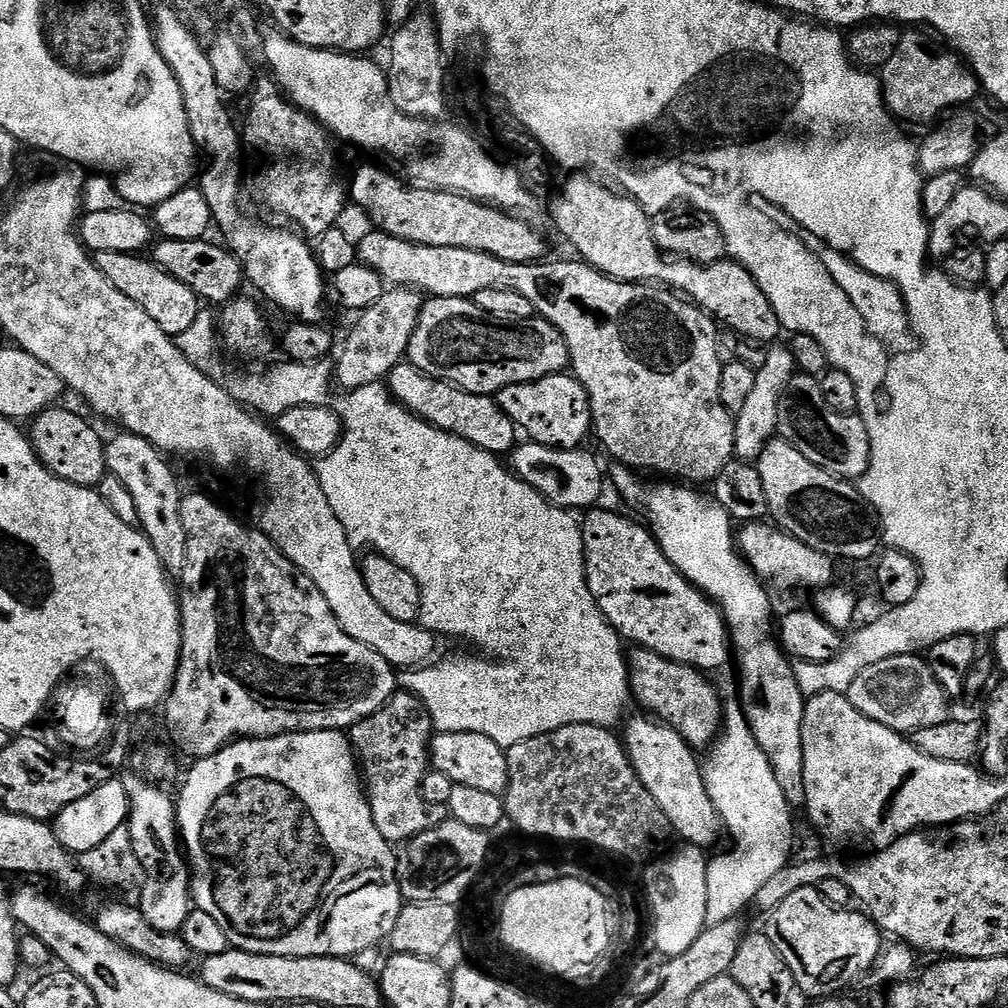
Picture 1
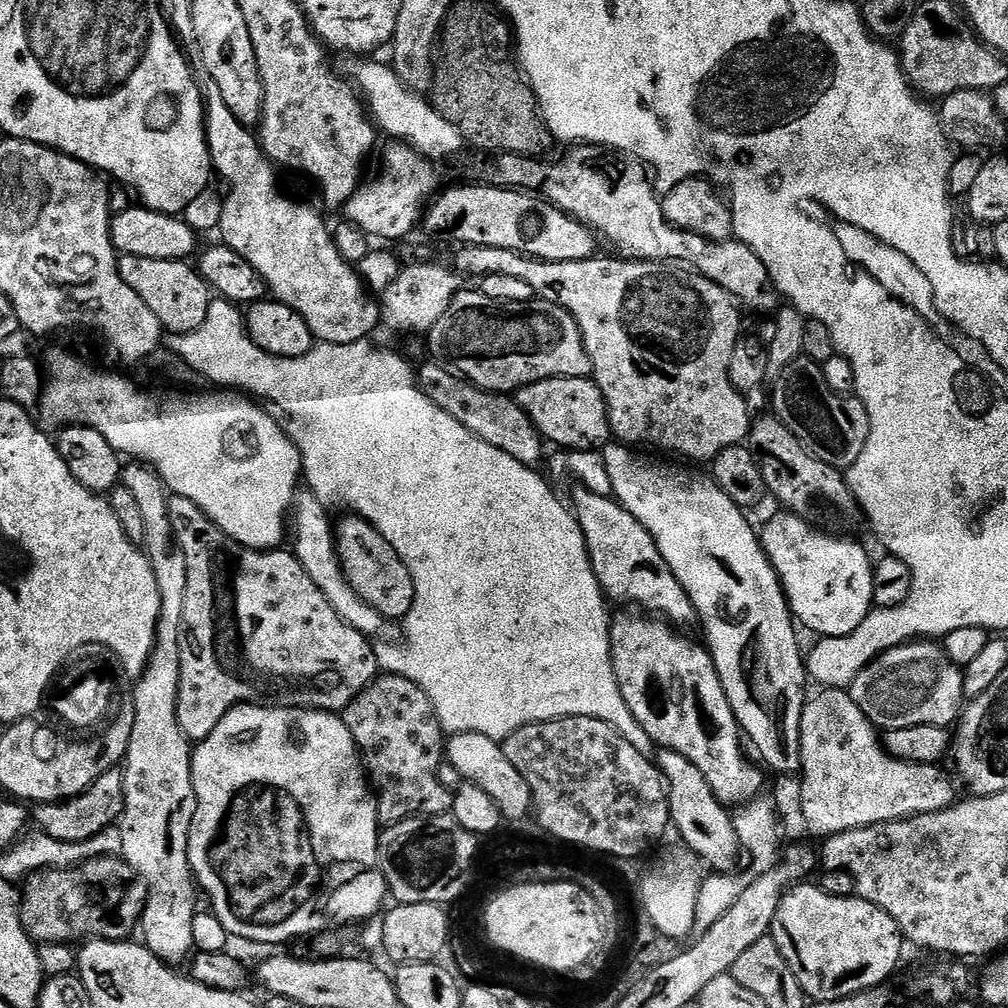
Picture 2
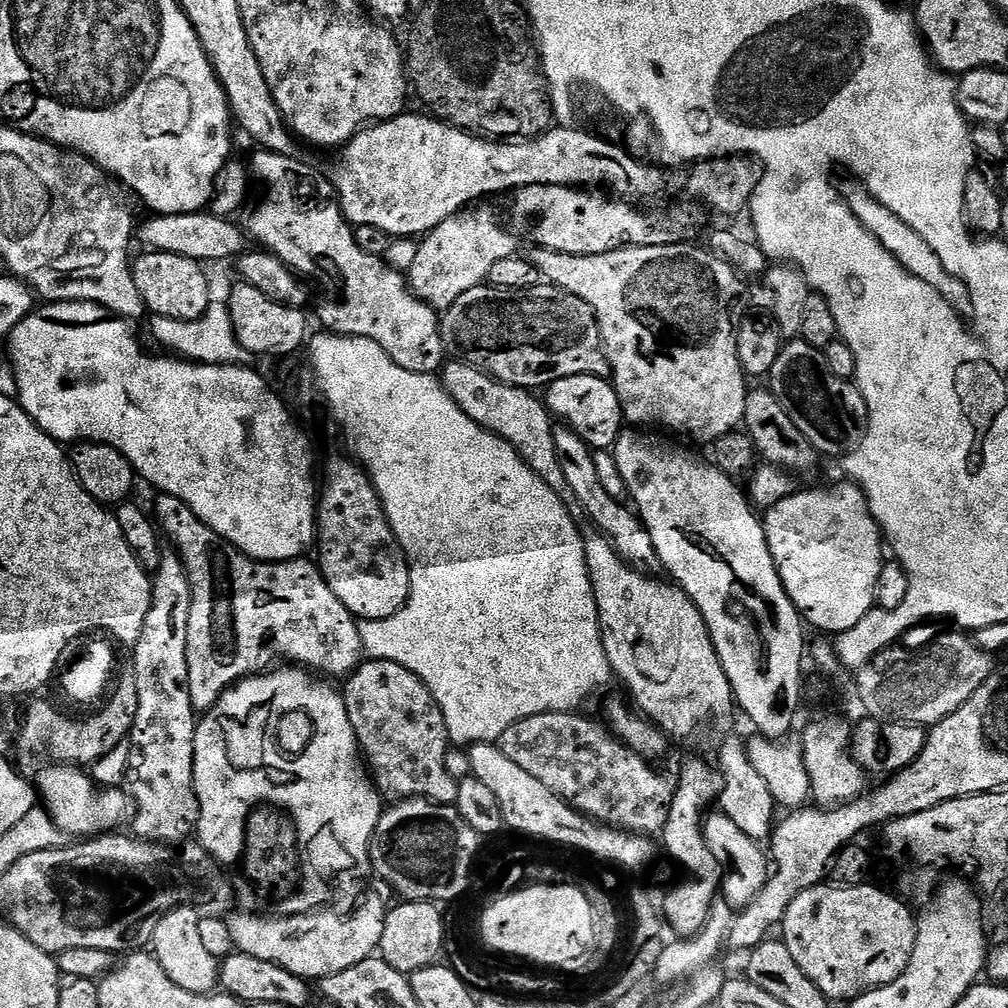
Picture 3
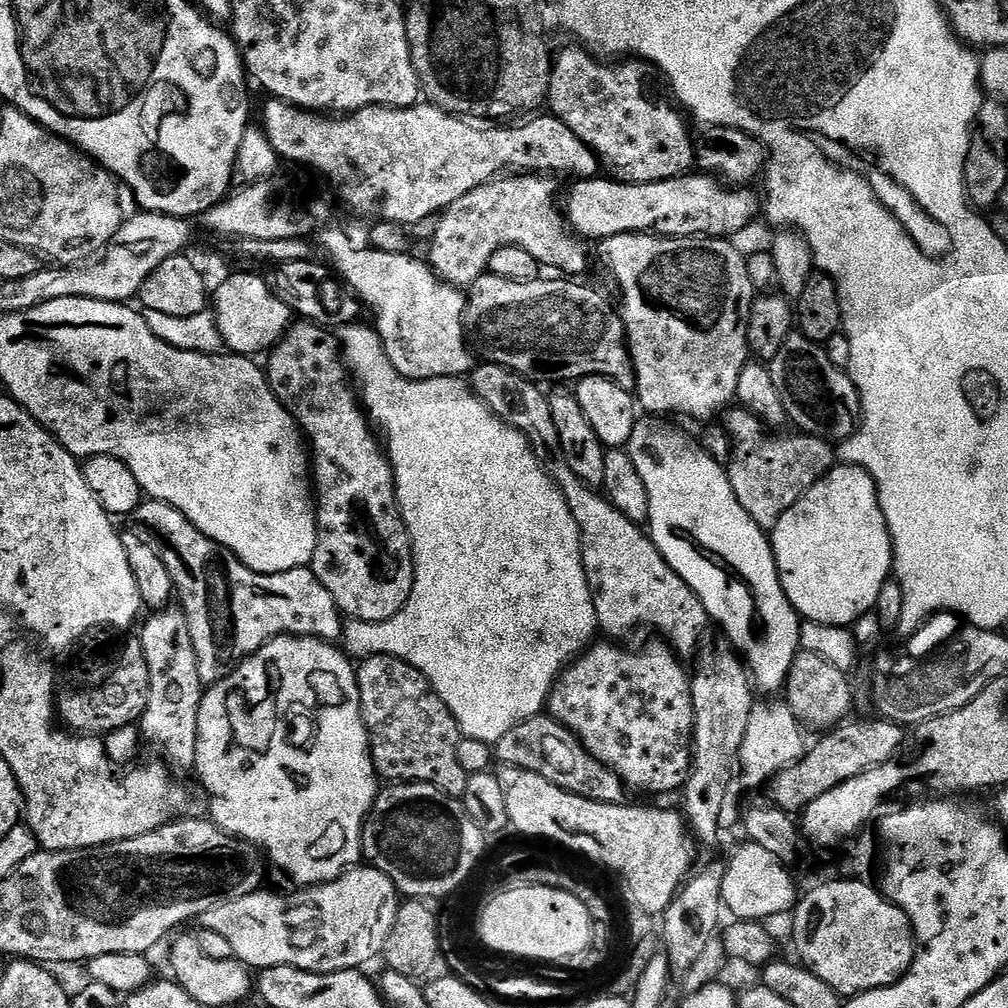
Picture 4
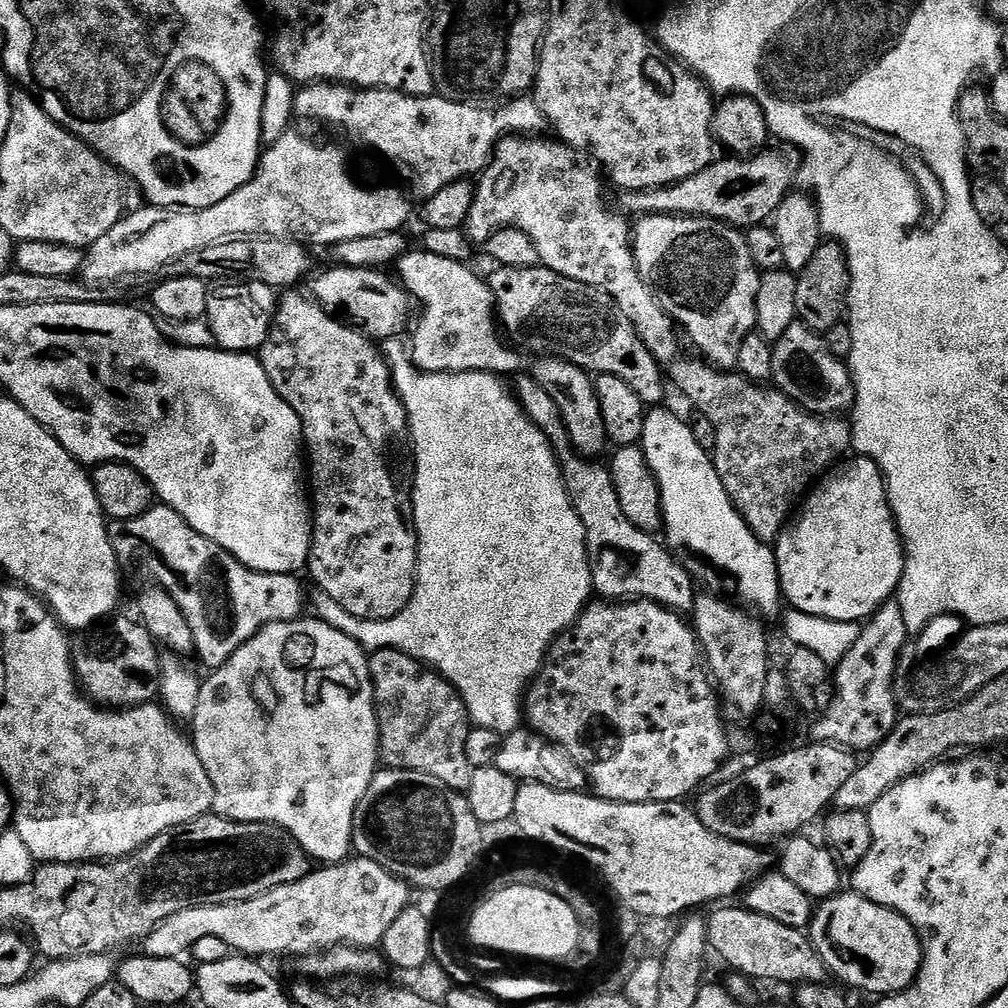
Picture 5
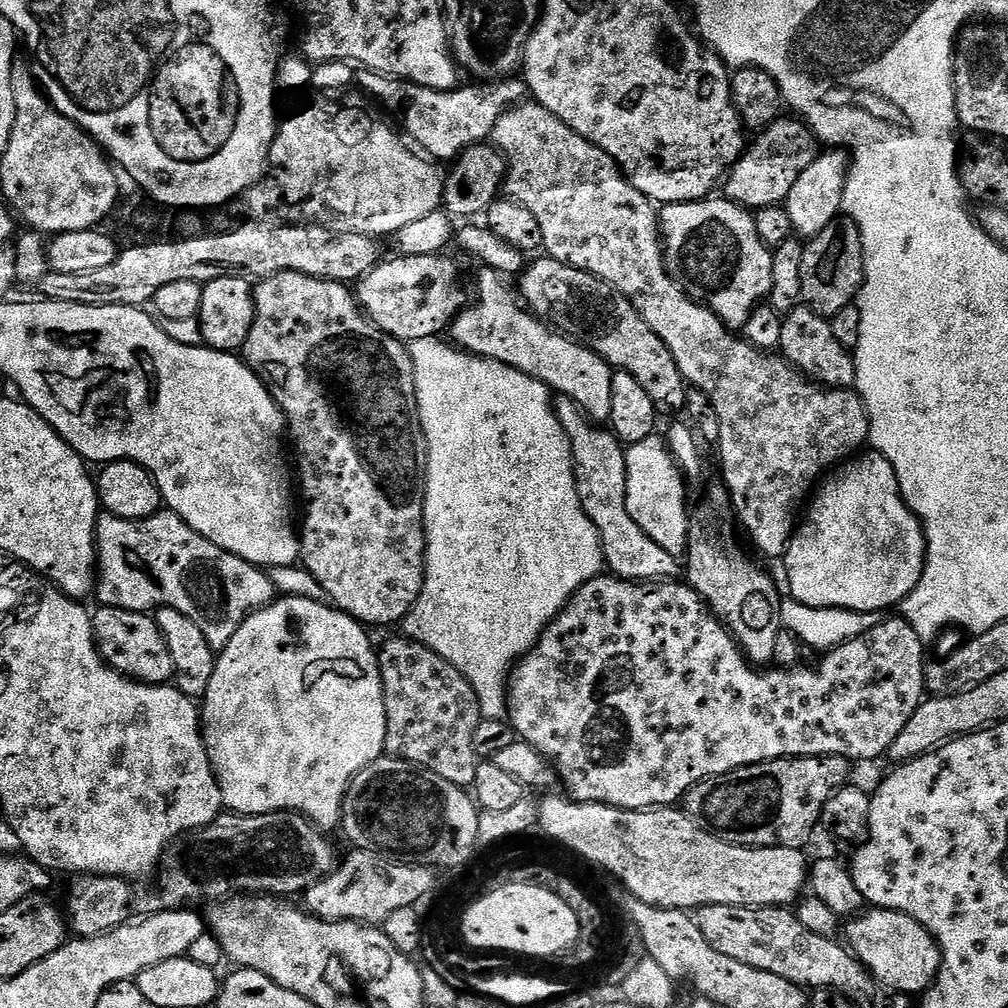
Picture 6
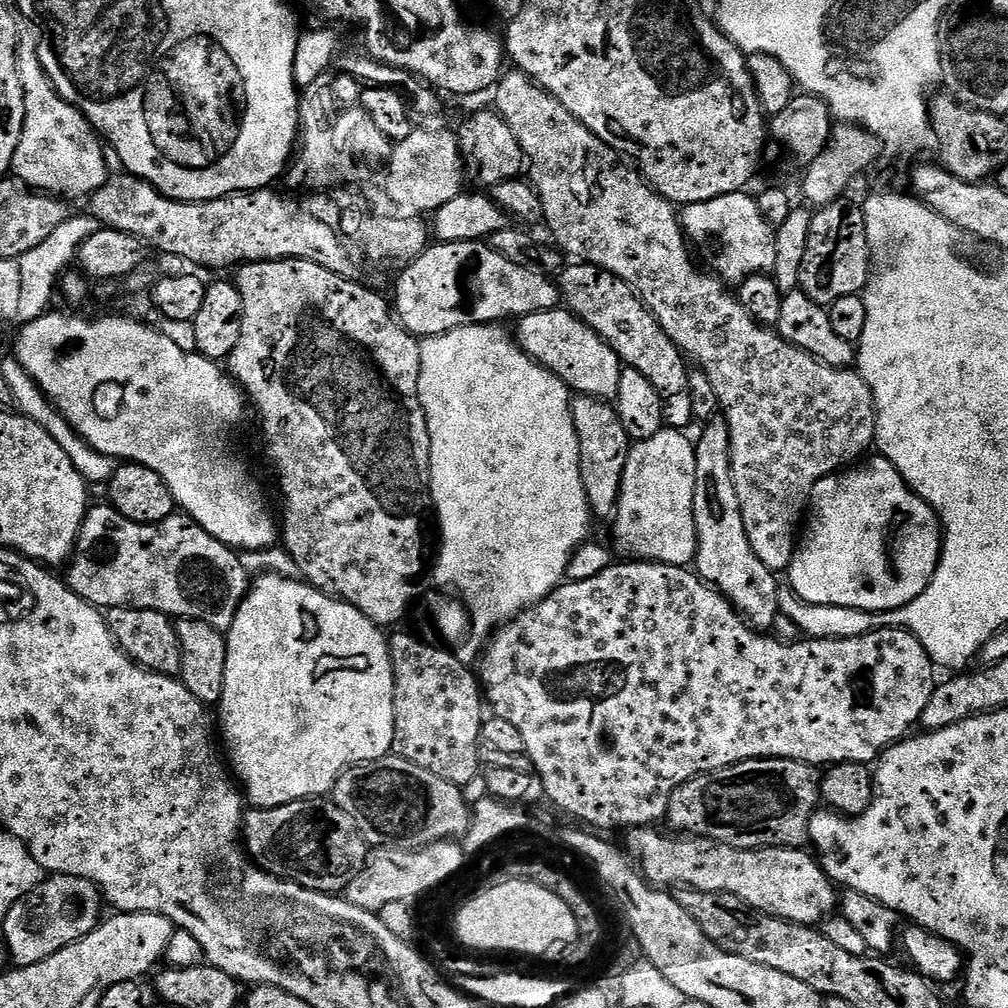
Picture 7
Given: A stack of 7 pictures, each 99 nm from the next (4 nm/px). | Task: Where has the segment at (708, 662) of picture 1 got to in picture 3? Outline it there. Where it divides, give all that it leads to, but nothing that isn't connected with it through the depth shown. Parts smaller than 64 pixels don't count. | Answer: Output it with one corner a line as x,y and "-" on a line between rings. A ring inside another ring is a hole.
560,426
554,431
554,446
558,450
558,466
562,466
562,474
566,474
566,482
570,490
574,490
574,498
578,498
585,517
591,521
596,531
601,532
620,557
633,568
641,570
652,570
648,568
654,566
656,568
658,561
650,534
631,507
623,508
625,505
621,501
610,498
610,494
602,490
602,482
598,482
598,470
592,461
594,452
588,447
588,443
578,438
578,434
574,434
572,428

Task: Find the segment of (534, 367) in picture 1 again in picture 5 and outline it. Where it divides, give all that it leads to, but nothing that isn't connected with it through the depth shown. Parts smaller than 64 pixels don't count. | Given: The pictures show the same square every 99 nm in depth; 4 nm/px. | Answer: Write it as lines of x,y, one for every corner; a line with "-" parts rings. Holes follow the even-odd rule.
543,266
497,267
495,271
487,281
496,299
496,315
503,331
508,331
525,353
558,356
589,374
614,374
614,378
622,378
622,382
630,385
645,406
665,403
666,372
660,369
661,361
645,346
630,318
618,310
610,294
574,282
574,278
562,278
562,274

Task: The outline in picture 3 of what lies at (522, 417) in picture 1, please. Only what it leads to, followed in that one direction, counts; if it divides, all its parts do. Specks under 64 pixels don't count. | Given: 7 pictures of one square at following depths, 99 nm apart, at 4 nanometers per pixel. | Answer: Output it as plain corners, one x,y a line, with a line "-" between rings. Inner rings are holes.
602,376
558,378
548,385
542,399
549,413
572,428
593,450
612,450
626,424
616,387

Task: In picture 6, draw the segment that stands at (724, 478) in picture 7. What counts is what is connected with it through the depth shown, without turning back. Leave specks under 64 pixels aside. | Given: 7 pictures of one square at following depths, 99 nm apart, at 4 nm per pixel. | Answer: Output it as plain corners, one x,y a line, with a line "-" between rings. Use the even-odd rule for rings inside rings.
716,482
708,488
708,508
695,509
694,515
691,517
690,523
688,525
688,546
686,549
686,576
688,572
688,577
686,577
686,583
692,591
698,593
700,599
704,601
709,612
720,621
721,624
727,629
729,635
732,636
732,639
736,641
737,647
740,648
740,651
744,653
749,664
753,666
768,666
772,664
772,659
774,658
774,642
778,638
778,634
782,630
782,625
780,622
780,606
778,601
781,599
782,593
776,589
776,584
743,552
740,548
735,548
732,545
732,528
728,525
728,516
730,520
730,501
728,499
728,489
724,487
723,483

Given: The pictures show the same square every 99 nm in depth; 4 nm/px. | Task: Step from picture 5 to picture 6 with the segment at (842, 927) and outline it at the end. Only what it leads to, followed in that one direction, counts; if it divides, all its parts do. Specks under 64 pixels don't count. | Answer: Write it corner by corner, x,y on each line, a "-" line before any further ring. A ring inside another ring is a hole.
873,907
843,925
842,940
860,965
889,993
923,994
936,981
940,969
940,947
926,926
906,914

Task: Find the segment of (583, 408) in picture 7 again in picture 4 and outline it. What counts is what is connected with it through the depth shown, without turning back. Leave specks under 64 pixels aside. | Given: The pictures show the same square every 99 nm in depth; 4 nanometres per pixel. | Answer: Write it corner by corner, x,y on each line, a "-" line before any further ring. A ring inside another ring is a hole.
487,362
473,367
470,387
499,420
517,428
537,453
554,452
556,455
546,460
546,468
568,499
574,522
578,522
580,553
592,591
599,631
608,635
605,637
620,638
616,636
628,636
635,628
653,628
665,636
661,637
681,657
688,658
692,651
693,655
701,647
704,631
710,628
698,594
678,578
641,525
626,518
626,514
616,509
607,495
583,484
574,470
570,470
563,455
556,454
560,452
558,430
554,430
554,418
550,414
552,401
546,392
544,396
540,389
543,387
508,368

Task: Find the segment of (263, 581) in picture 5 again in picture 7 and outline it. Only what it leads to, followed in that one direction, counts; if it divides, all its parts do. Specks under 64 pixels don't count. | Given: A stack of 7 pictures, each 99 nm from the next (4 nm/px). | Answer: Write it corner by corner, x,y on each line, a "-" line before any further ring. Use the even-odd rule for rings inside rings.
104,504
89,507
84,525
80,527
80,537
76,539
76,551
66,568
66,583
78,598
101,610
141,608
158,610
173,618
201,620
221,630
232,625
236,608
250,587
248,571
233,549
206,534
187,514
174,514
157,524
139,524

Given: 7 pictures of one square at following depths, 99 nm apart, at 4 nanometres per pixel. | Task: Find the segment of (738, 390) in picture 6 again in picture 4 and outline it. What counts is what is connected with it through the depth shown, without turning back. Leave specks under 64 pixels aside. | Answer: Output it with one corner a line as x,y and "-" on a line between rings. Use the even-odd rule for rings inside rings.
504,174
495,180
491,180
488,184
483,184
474,190
470,190
470,194
466,194
466,198
458,198
458,202
454,202
450,205
439,217
437,222
437,232
430,241
430,247
432,247
432,249
429,250
428,256
426,255
426,260
427,263
432,265
432,271
435,272
441,280
445,280
448,284
470,286
479,278
479,276
483,276
488,272
488,263
490,262
491,256
494,254
494,250
502,250
502,246
519,246
522,250
526,250
526,254
534,254
534,258
545,269
557,268
557,270
560,271
557,273
563,274
568,278
583,277
580,275
582,275
588,268
589,245
572,231
565,213
561,211
561,209
560,212
556,209
556,184
552,180
555,179
548,174
-
743,406
729,407
722,423
732,438
732,456
726,465
730,484
746,513
765,530
774,527
778,518
837,463
837,449
829,441
799,430
780,436
784,434
769,430

